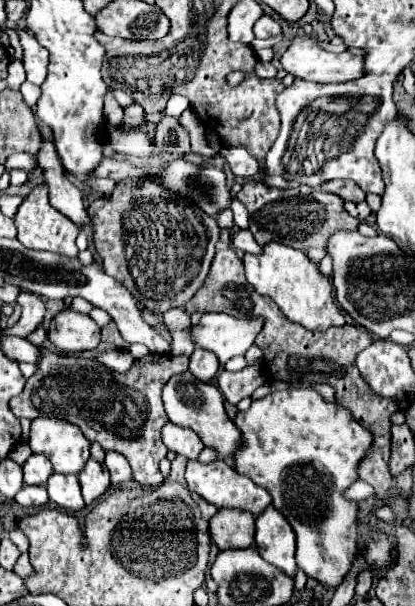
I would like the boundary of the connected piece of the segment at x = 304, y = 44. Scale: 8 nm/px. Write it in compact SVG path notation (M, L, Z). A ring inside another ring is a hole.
M311 38L295 40L279 62L287 74L319 84L349 82L363 76L363 56L325 52Z

